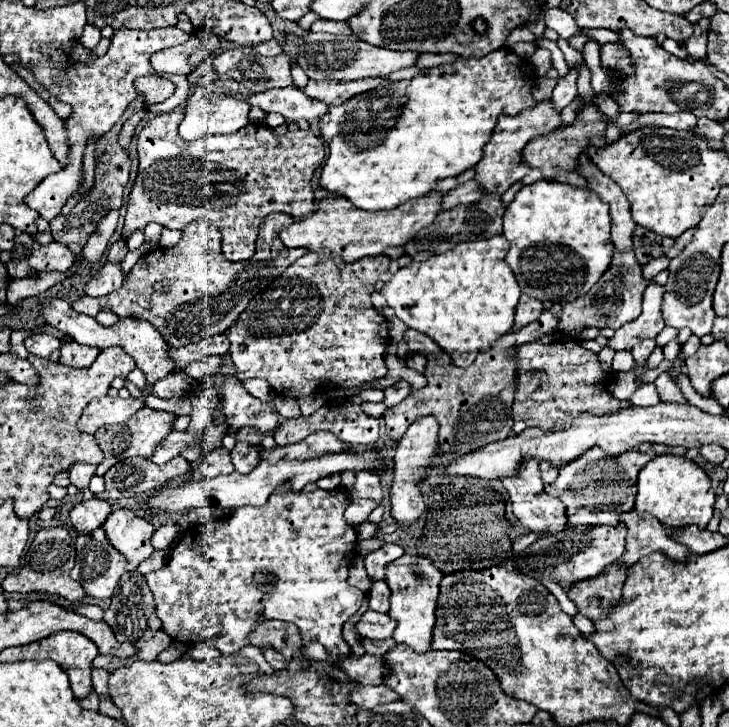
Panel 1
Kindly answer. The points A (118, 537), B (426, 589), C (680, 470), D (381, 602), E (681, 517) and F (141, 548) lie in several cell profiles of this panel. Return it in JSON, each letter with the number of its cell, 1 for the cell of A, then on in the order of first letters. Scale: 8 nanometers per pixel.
{"A":1,"B":2,"C":3,"D":4,"E":3,"F":1}

